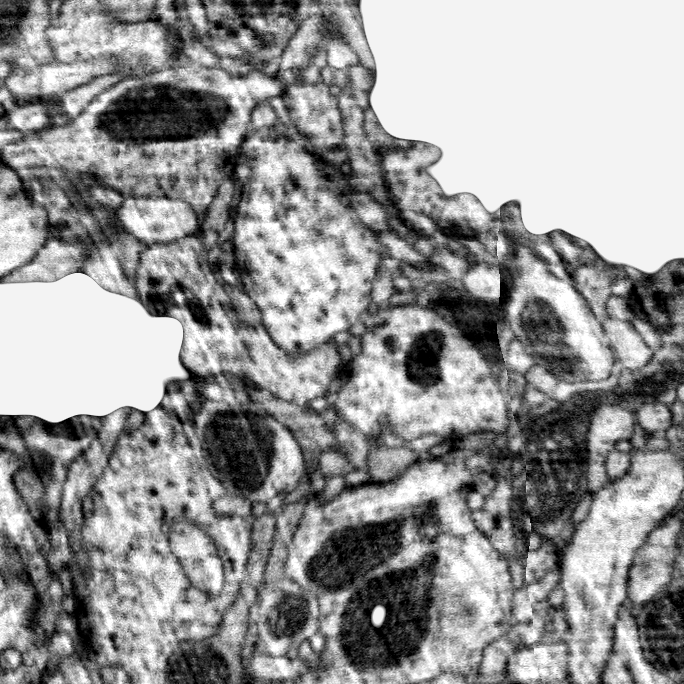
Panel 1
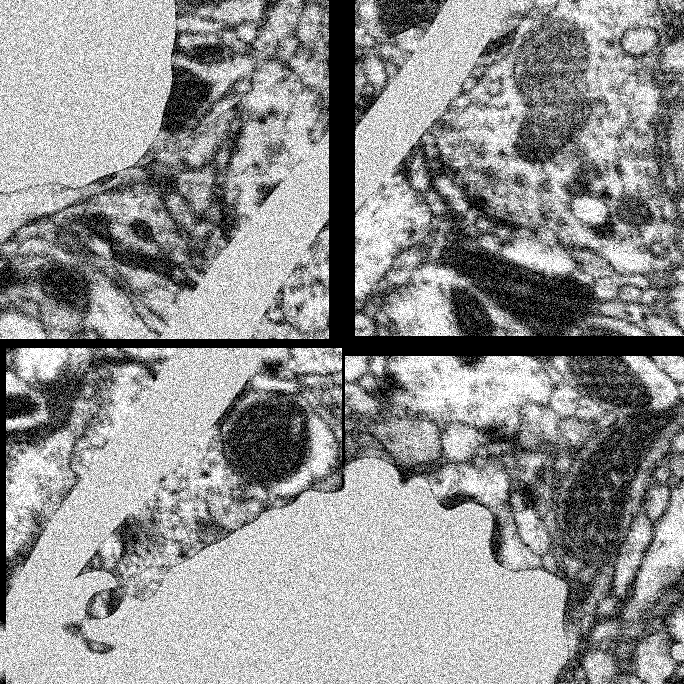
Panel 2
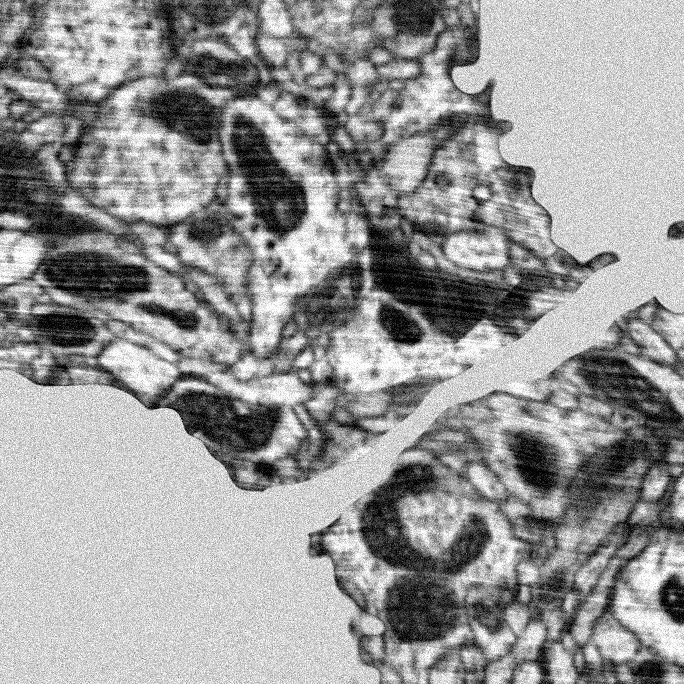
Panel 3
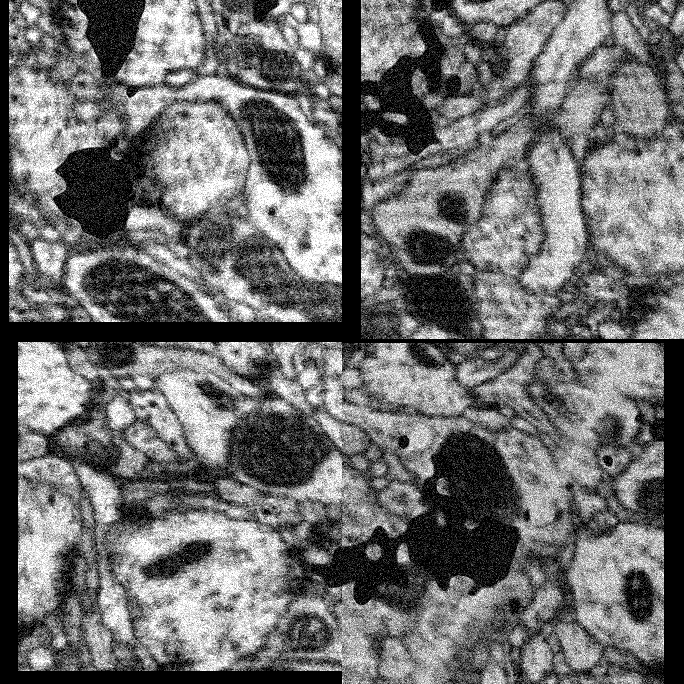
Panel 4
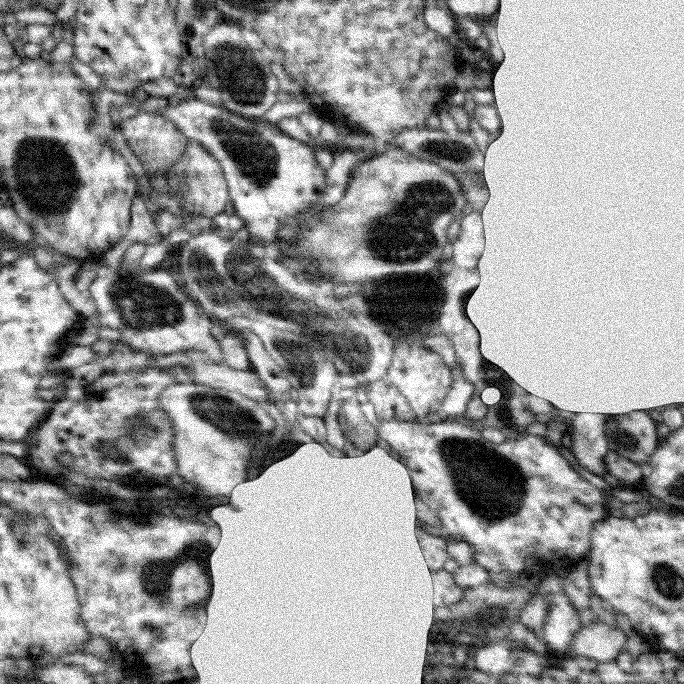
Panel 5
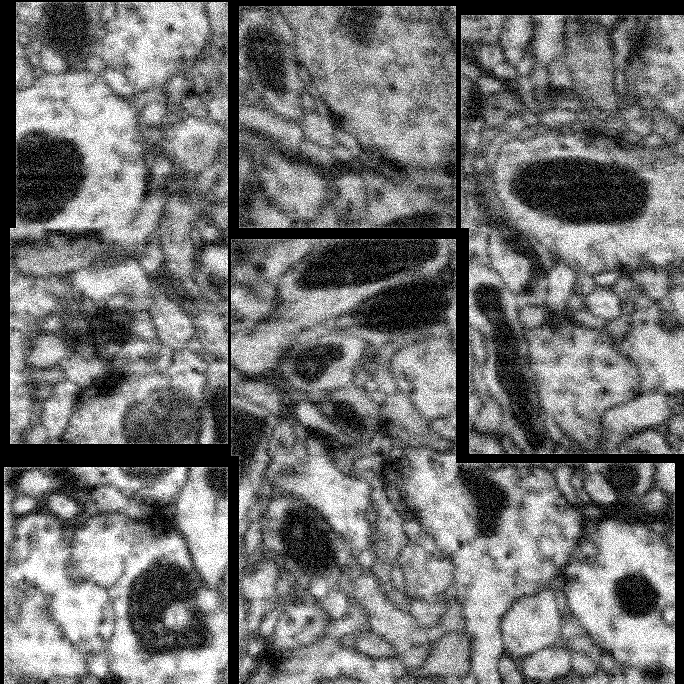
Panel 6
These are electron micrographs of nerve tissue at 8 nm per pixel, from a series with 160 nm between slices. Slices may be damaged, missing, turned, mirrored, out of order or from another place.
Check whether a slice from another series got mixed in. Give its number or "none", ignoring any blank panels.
none

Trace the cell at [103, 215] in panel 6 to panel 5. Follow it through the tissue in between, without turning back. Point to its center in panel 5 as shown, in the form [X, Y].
[41, 134]

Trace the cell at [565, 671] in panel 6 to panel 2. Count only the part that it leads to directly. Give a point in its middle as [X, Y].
[655, 662]

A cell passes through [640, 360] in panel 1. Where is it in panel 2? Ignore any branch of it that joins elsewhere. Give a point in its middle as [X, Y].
[665, 331]

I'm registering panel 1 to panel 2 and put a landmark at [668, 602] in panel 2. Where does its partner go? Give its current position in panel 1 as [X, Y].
[636, 536]

